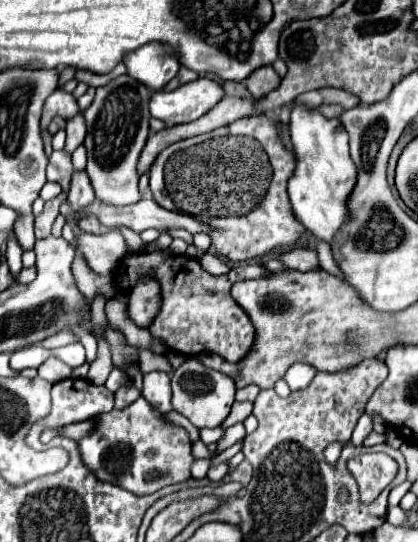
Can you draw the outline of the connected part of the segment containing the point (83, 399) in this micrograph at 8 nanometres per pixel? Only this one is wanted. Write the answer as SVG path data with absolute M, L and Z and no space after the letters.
M64 379L52 387L52 413L32 427L34 439L44 427L62 427L68 423L78 423L106 413L114 407L114 393L106 387L96 387L86 379Z

